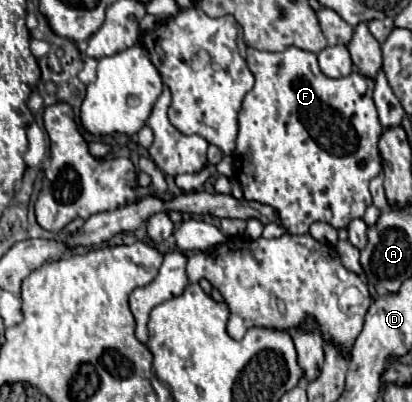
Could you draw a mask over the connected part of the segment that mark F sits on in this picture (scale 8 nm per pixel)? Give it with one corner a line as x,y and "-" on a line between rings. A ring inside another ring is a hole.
295,46
283,50
283,52
261,52
255,48
247,50
247,66
255,76
255,86
253,90
247,92
243,106
239,110
239,136
237,136
237,148
233,152
233,170
235,178
239,180
245,200
269,204
271,208
277,208
277,216
281,216
279,224
287,230
287,234
307,234
309,226
317,220
331,224
333,228
341,230
345,228
353,218
361,218
365,214
365,208
371,204
371,194
369,194
369,182
381,172
381,156
377,150
377,140
383,132
383,126
377,118
377,110
373,104
373,80
367,76
361,76
359,72
353,72
345,78
329,78
321,72
317,64
317,56
313,52
299,50

